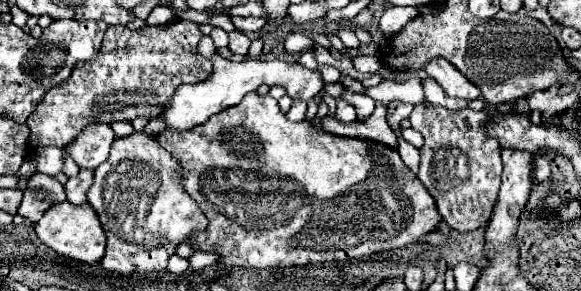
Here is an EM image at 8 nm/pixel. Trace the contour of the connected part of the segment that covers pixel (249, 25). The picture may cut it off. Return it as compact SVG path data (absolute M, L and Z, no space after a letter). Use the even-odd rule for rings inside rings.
M231 18L231 22L235 24L237 30L241 30L245 34L247 32L257 32L257 30L261 30L267 24L265 18Z

